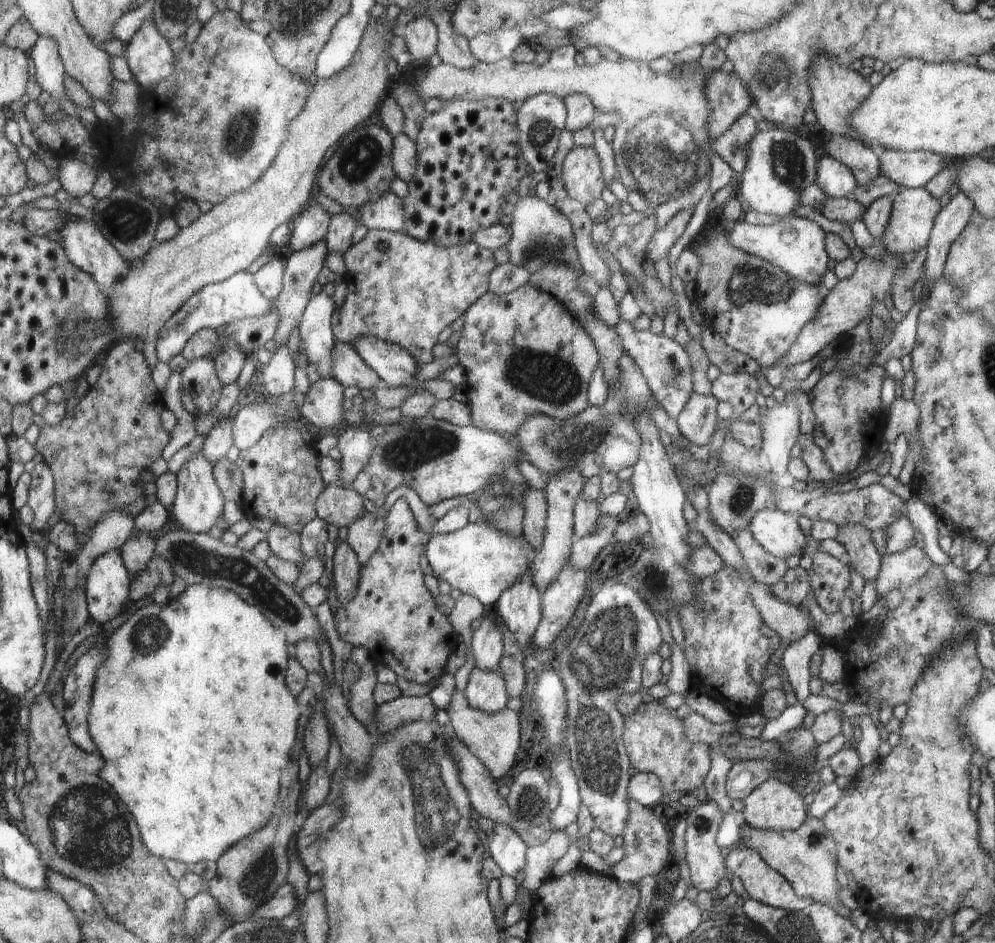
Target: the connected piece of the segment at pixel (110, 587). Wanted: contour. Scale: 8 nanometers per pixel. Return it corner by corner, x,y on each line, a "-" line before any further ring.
122,551
100,555
92,565
86,587
92,618
105,624
124,613
131,603
132,582

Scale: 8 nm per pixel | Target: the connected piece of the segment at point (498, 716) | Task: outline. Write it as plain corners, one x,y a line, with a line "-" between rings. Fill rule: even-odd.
456,690
445,708
450,718
450,728
472,754
483,762
494,779
499,780
512,768
520,748
519,713
504,707
495,713
476,710
469,705
464,690

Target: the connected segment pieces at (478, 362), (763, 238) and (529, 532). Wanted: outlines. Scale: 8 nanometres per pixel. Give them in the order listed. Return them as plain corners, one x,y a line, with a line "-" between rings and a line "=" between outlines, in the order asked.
526,283
524,286
503,295
488,291
468,308
460,327
462,333
460,334
460,339
457,342
454,352
457,353
459,363
464,366
467,372
467,379
464,383
464,394
468,396
467,404
470,409
471,424
475,427
479,427
483,431
508,432
508,434
515,436
519,426
523,425
523,420
528,415
542,413
552,418
564,420
582,413
589,405
587,390
589,389
592,375
600,362
599,351
596,350
595,343
592,342
592,339
589,337
585,328
579,323
579,320
571,314
571,311
563,303
559,302
555,295
548,294
548,291
540,290
532,283
=
786,215
775,224
762,226
740,220
733,225
724,226
721,235
728,237
729,242
735,247
761,259
767,259
768,262
787,271
790,276
809,285
820,285
824,272
828,270
826,264
829,254
824,240
827,234
822,232
817,223
804,217
=
529,486
525,493
525,520
523,530
525,540
531,547
532,555
541,547
547,517
545,492

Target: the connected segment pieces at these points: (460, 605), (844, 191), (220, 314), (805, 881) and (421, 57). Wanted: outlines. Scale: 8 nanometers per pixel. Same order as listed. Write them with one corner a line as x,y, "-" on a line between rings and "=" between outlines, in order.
462,595
454,605
454,608
447,615
451,618
452,626
460,635
460,640
466,648
471,647
473,629
472,622
478,620
485,614
487,608
478,602
477,598
470,595
=
828,155
820,156
817,162
815,183
828,197
835,199
851,197
857,185
852,171
843,162
=
240,271
227,281
205,286
188,300
183,309
171,318
163,332
160,333
159,360
168,363
174,356
184,354
188,341
201,330
214,329
216,332
220,332
240,318
267,315
272,310
274,310
274,302
258,290
254,275
248,271
=
808,814
807,820
799,829
791,831
758,830
756,827
744,825
741,828
743,837
737,844
756,849
764,862
781,875
802,897
810,897
814,902
828,903
832,908
842,904
838,893
842,889
836,882
835,842
821,819
=
424,15
415,16
403,31
406,46
416,64
424,64
437,51
437,28
430,18

